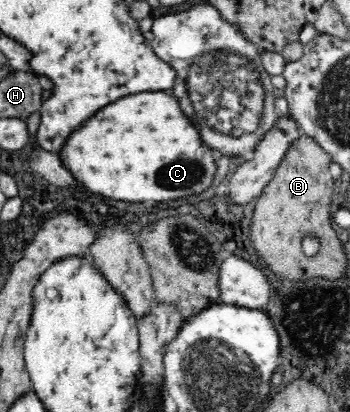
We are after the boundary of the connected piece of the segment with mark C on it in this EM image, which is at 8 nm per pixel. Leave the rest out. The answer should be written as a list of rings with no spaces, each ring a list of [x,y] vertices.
[[[157,91],[157,92],[144,92],[139,94],[131,94],[128,97],[121,97],[119,100],[112,102],[101,109],[101,112],[97,111],[93,116],[87,117],[87,122],[77,126],[77,130],[73,130],[73,134],[69,134],[69,138],[63,142],[63,146],[58,150],[58,157],[61,161],[62,167],[69,170],[69,174],[73,176],[78,186],[85,186],[88,192],[101,194],[106,198],[111,198],[112,200],[123,200],[125,202],[137,202],[140,203],[153,203],[153,202],[163,202],[164,200],[175,200],[181,196],[187,195],[197,195],[201,190],[205,190],[215,174],[215,152],[211,156],[212,150],[210,146],[205,145],[203,141],[199,140],[199,134],[201,130],[195,130],[194,122],[189,122],[192,120],[191,115],[184,115],[180,106],[177,104],[177,99],[172,95],[168,94],[167,91]]]

